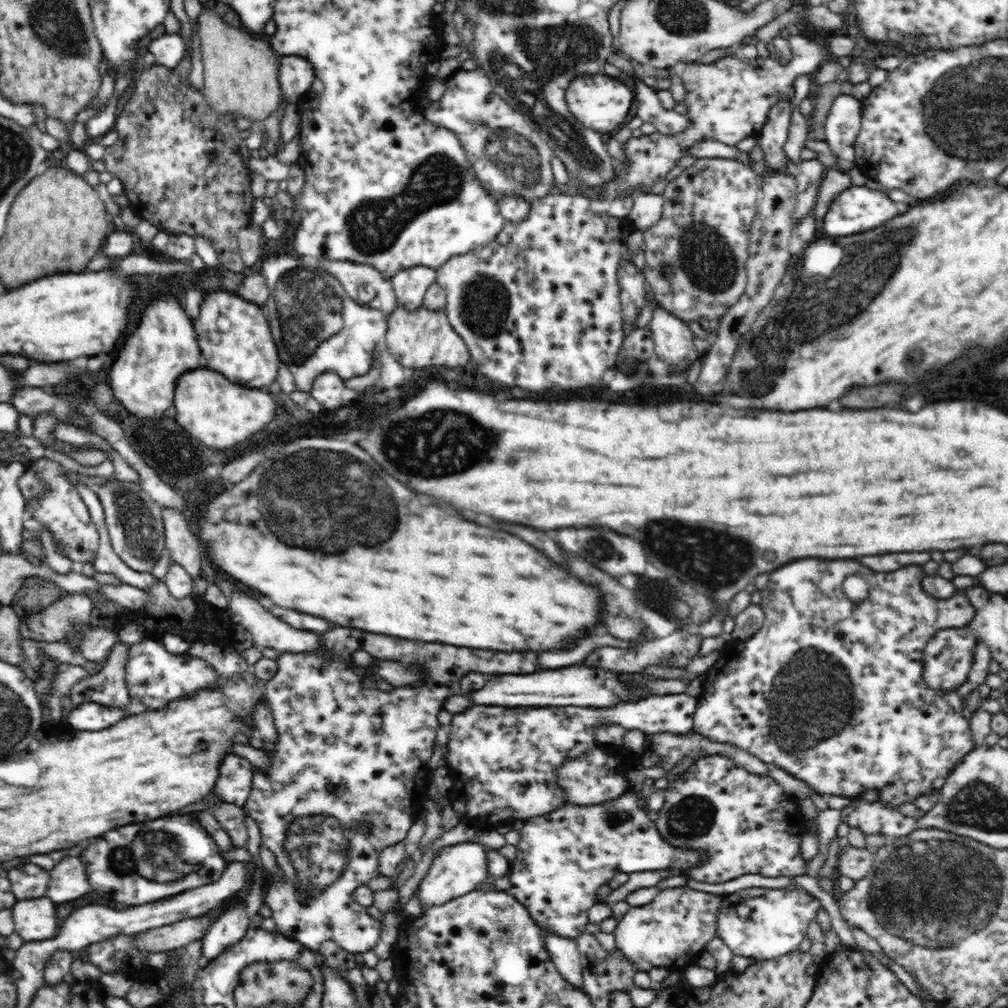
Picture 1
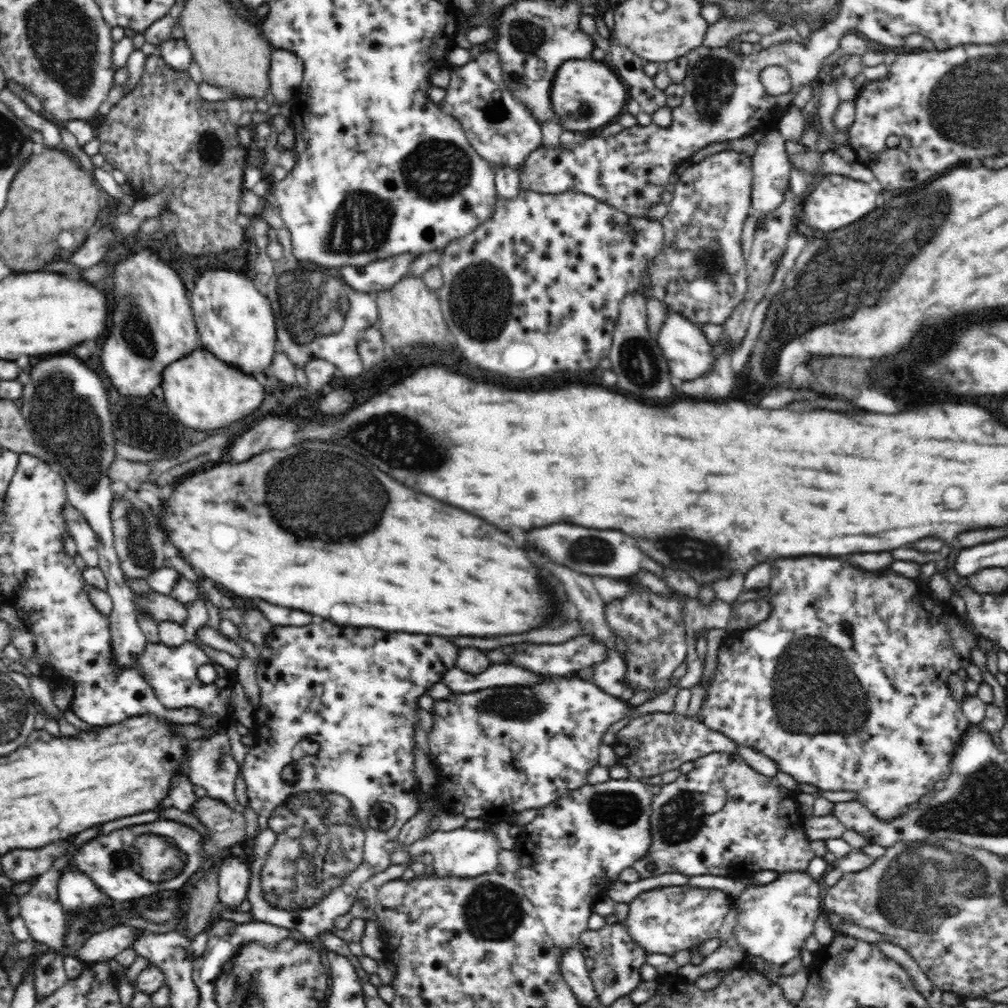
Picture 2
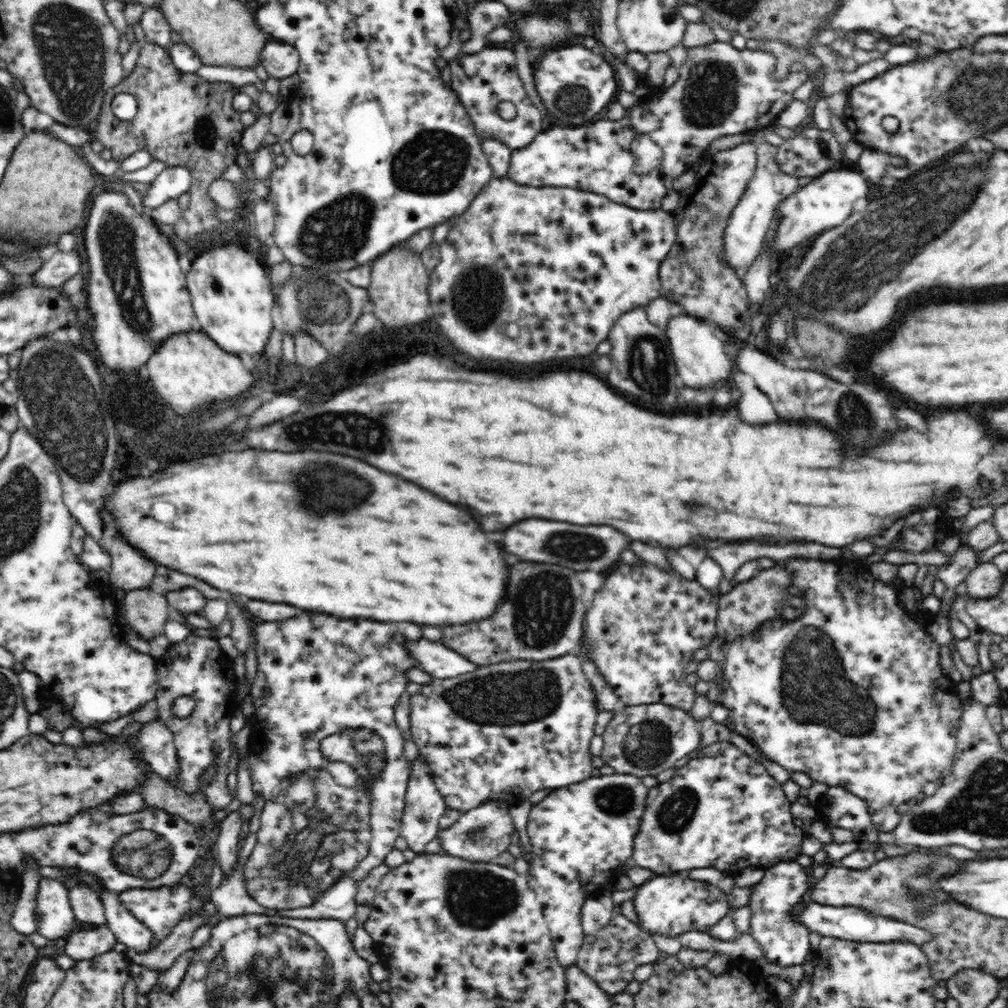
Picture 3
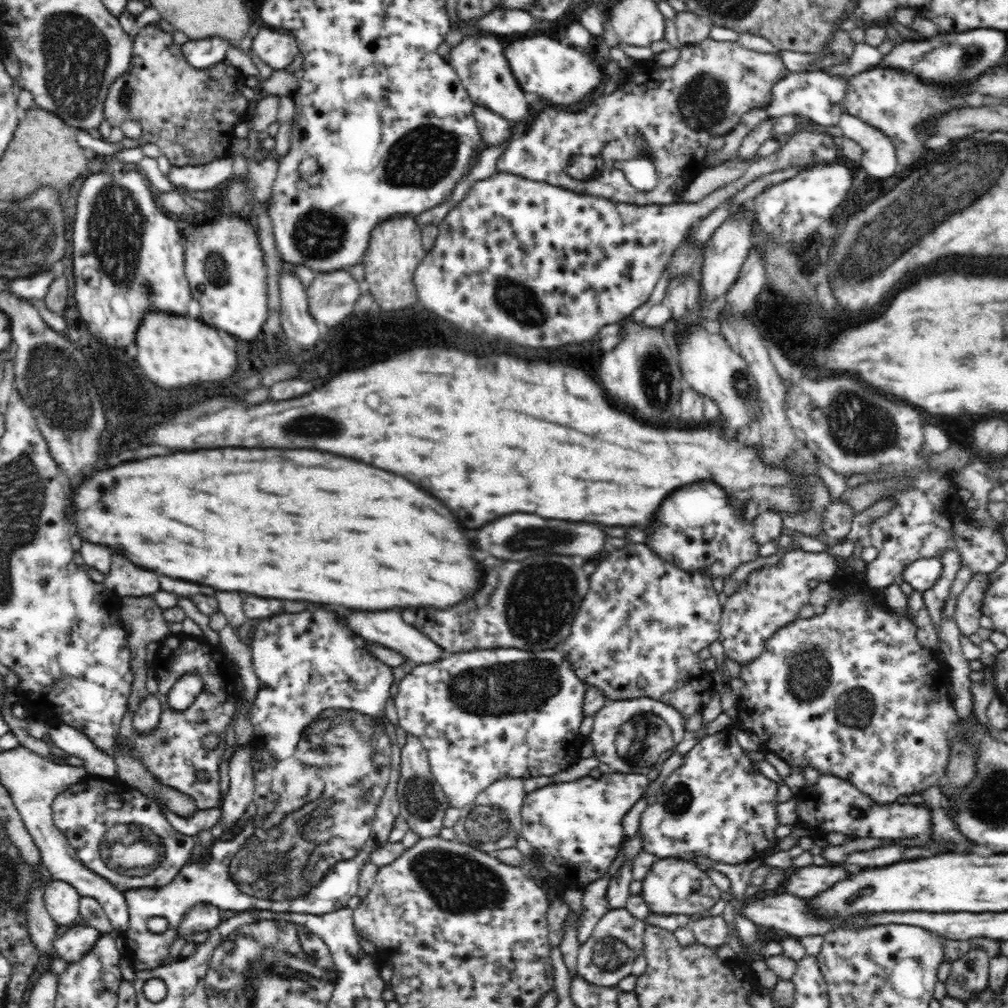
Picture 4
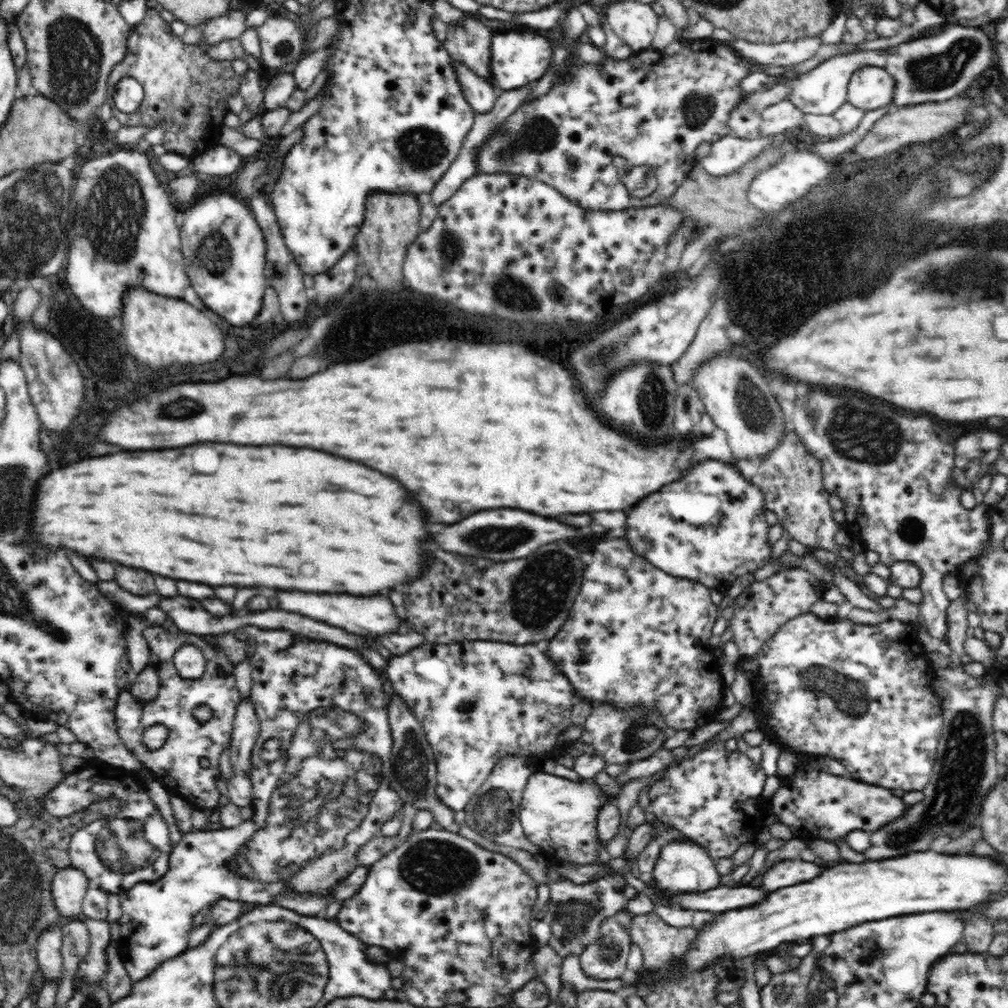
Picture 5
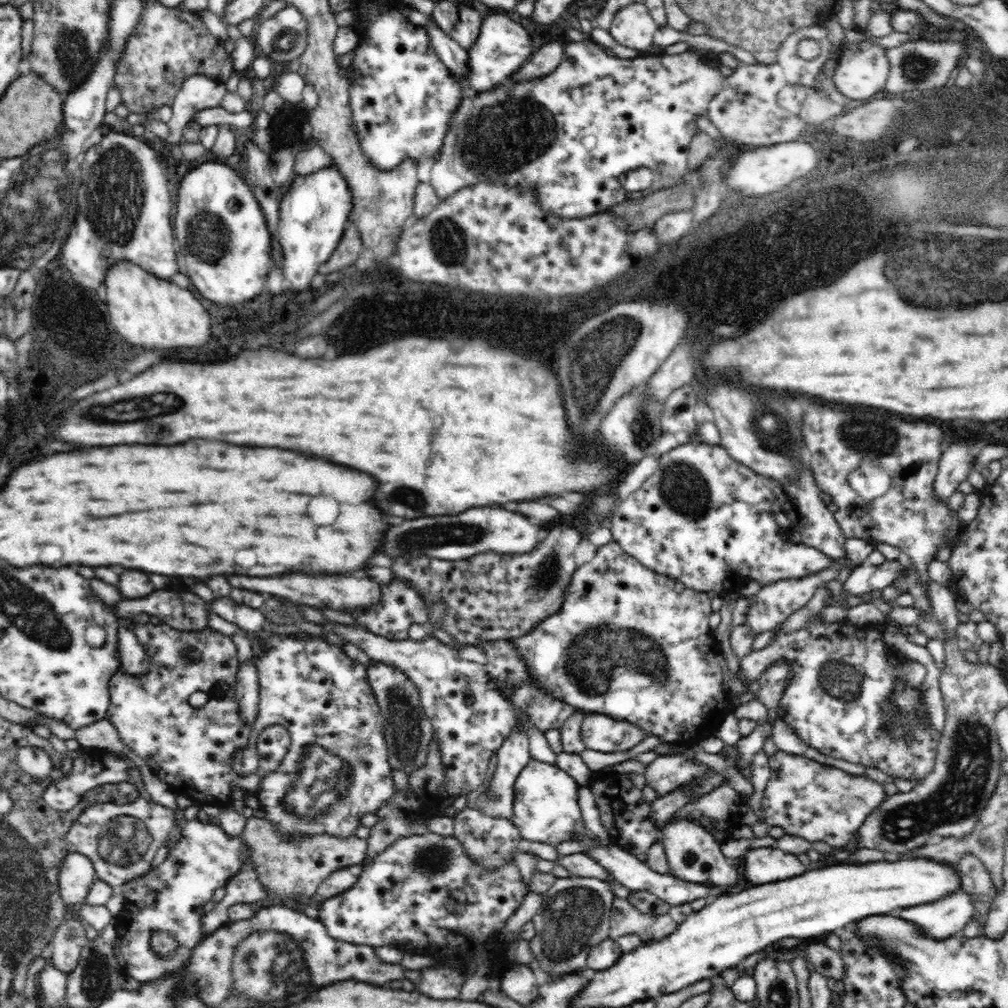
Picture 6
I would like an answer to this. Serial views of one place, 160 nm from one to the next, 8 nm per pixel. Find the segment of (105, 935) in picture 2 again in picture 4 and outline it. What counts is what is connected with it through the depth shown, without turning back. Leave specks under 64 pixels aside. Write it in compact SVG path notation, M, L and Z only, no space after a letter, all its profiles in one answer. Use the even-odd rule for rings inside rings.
M74 924L61 930L53 945L58 956L70 964L83 959L94 948L100 934L94 927Z

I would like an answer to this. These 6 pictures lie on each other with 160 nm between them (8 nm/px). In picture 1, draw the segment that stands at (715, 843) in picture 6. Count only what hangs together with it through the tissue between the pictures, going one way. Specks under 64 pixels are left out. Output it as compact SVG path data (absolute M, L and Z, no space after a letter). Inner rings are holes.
M687 886L660 890L652 902L630 907L617 921L613 932L615 948L634 964L636 971L648 972L652 968L684 971L696 964L698 955L705 950L705 944L716 938L722 898Z

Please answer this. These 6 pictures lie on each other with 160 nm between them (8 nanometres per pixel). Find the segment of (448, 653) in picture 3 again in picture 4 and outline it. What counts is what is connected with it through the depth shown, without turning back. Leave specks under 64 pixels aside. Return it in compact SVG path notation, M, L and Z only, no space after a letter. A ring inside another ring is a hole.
M386 610L386 612L348 612L346 614L346 622L350 626L350 630L360 635L370 643L378 643L394 652L400 653L408 660L416 662L416 664L432 664L444 658L446 651L438 646L438 643L432 641L430 637L422 634L422 631L417 630L415 626L406 624L400 616L400 612L394 610Z

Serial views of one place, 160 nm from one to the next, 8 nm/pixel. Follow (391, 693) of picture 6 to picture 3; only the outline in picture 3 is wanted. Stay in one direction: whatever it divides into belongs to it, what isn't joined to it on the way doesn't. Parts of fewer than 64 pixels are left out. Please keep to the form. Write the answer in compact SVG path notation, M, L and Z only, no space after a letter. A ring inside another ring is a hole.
M421 755L410 764L412 770L410 770L410 780L408 780L406 786L406 802L401 818L401 837L408 841L409 848L418 855L425 852L426 844L437 837L438 831L441 829L438 825L438 820L442 818L447 804L439 793L433 778L429 775Z

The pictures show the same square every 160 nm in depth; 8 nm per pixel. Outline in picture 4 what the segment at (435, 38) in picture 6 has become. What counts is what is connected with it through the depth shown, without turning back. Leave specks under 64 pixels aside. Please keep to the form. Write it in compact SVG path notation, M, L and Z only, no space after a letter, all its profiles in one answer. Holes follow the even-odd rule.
M473 104L472 112L481 131L481 140L486 143L486 147L509 143L513 133L508 128L509 122L505 118L479 104Z

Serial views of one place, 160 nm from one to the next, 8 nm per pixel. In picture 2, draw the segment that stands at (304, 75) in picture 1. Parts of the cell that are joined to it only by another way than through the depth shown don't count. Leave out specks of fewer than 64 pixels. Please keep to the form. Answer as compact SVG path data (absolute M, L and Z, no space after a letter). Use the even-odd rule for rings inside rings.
M276 48L273 49L270 59L269 89L274 96L275 104L289 103L303 79L302 60L293 52Z

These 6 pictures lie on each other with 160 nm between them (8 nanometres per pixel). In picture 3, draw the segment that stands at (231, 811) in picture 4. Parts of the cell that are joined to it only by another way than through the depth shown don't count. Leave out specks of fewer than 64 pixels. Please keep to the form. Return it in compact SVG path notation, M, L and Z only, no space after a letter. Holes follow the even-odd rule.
M239 810L233 811L220 821L220 832L216 845L218 847L218 862L223 876L232 874L238 862L238 850L241 845L240 828L244 820L241 819Z

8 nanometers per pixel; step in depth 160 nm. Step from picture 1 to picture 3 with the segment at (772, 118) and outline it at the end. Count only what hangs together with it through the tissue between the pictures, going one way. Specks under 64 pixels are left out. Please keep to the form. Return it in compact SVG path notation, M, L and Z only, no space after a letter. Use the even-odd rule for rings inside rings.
M768 144L758 146L757 165L753 177L748 182L740 202L734 208L728 226L724 228L724 259L726 263L739 273L745 272L759 255L765 242L765 236L770 223L774 218L774 210L782 200L786 200L792 192L799 188L798 177L780 170L778 163L774 161L778 148Z

